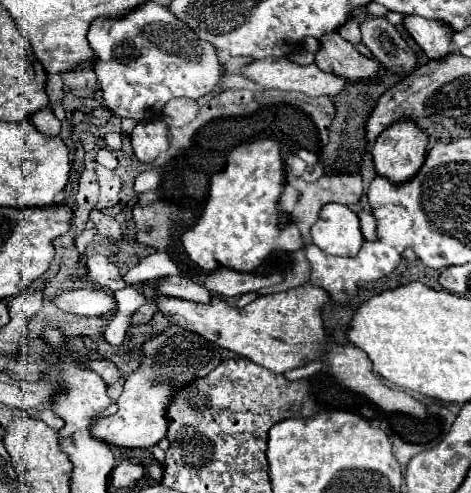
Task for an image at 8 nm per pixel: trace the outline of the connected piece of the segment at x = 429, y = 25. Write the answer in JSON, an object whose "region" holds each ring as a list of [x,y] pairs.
{"region":[[[406,16],[402,24],[430,58],[440,58],[450,52],[450,38],[454,32],[448,26],[422,16]]]}

